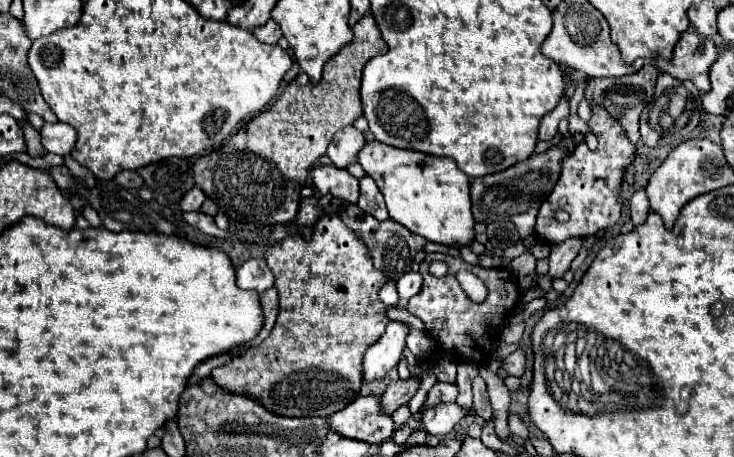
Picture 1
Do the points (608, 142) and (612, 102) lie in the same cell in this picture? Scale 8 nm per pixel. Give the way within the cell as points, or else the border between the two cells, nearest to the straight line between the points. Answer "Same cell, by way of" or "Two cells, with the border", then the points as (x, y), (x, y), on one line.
Two cells, with the border (593, 105), (600, 105), (611, 117), (614, 117), (615, 121), (623, 127), (627, 139), (635, 144)

